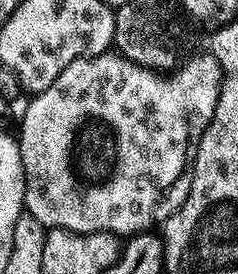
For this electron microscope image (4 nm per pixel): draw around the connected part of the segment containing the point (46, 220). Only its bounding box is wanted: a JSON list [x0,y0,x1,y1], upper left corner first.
[21,53,221,237]

